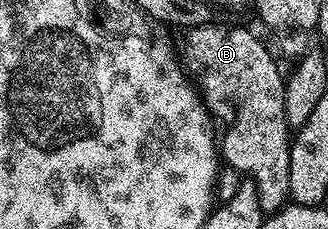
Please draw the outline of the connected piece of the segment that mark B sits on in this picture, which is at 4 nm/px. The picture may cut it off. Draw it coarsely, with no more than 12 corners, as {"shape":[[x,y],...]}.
{"shape":[[195,26],[181,61],[250,170],[263,212],[287,205],[284,74],[242,26]]}

